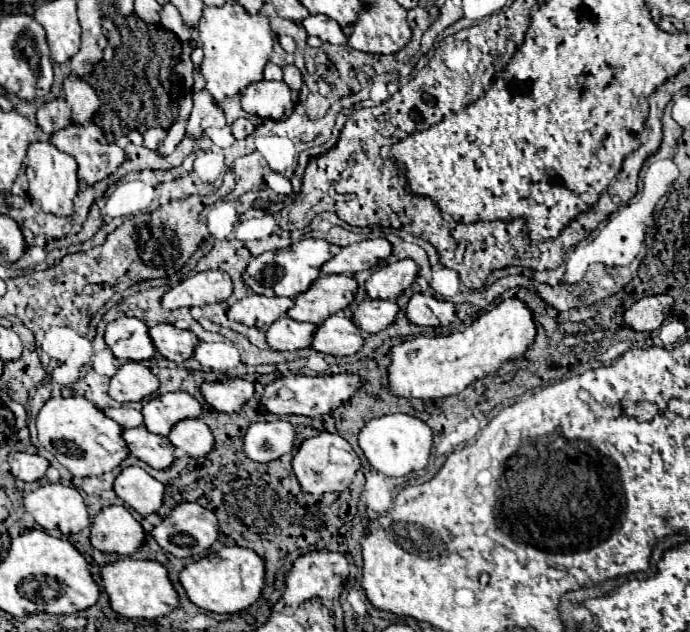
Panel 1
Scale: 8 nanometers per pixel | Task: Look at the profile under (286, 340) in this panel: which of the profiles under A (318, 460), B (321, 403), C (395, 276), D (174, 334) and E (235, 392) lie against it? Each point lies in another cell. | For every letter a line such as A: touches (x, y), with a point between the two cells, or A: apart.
A: apart
B: apart
C: apart
D: apart
E: apart

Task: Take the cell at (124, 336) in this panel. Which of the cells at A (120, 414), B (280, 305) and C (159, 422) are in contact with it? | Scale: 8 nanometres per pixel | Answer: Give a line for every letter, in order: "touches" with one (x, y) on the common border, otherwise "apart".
A: apart
B: apart
C: apart

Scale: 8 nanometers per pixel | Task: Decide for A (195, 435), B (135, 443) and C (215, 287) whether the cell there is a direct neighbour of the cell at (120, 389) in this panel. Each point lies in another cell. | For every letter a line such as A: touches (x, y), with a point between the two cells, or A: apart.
A: apart
B: apart
C: apart

